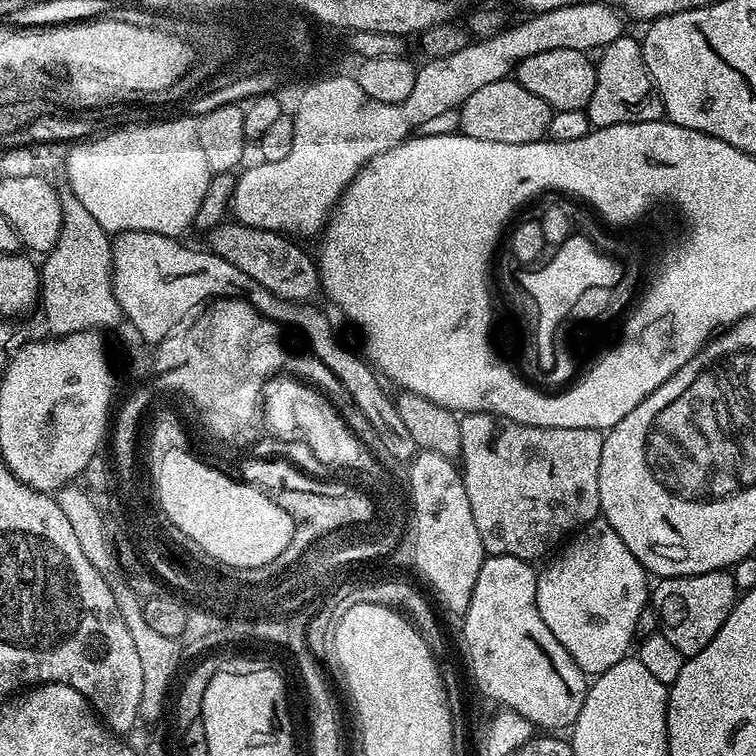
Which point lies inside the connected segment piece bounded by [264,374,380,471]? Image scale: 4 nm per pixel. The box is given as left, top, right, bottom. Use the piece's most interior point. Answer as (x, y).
(294, 408)

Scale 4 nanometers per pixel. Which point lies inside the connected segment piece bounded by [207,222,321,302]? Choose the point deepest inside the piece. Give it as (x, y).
(272, 259)

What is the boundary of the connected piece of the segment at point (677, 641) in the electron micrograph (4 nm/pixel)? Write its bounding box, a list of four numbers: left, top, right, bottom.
[650,571,738,658]

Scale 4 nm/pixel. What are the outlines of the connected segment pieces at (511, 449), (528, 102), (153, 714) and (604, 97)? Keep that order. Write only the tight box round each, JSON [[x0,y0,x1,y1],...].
[[458,412,605,562],[458,78,553,144],[112,582,181,721],[586,34,664,129]]

